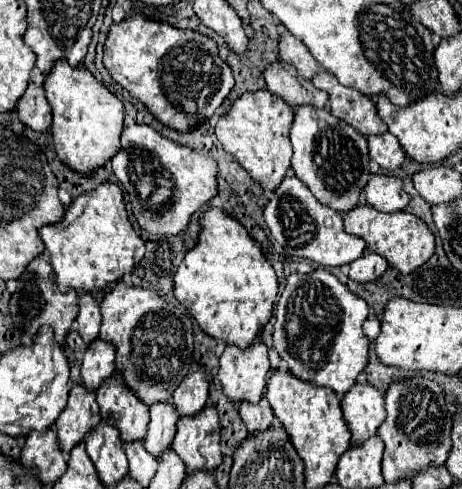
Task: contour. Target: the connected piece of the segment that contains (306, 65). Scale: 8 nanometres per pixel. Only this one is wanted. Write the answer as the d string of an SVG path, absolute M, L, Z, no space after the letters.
M288 31L280 35L280 59L282 61L286 59L292 65L296 65L296 69L300 69L300 75L306 79L310 79L320 71L320 65L312 59L310 49Z

